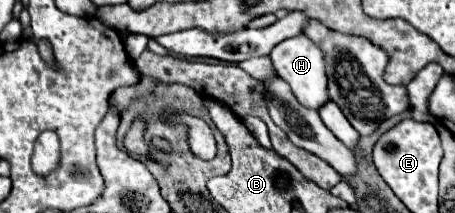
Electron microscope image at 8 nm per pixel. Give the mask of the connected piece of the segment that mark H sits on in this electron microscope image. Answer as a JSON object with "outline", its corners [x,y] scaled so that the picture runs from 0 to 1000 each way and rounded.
{"outline":[[[666,164],[640,174],[640,183],[626,183],[622,202],[604,211],[604,230],[596,239],[596,286],[600,286],[609,352],[640,399],[640,418],[644,418],[653,474],[662,474],[662,493],[670,493],[679,512],[701,512],[714,474],[723,474],[710,249],[701,249],[701,221],[692,221],[684,192],[675,192],[675,174],[666,174]]]}

